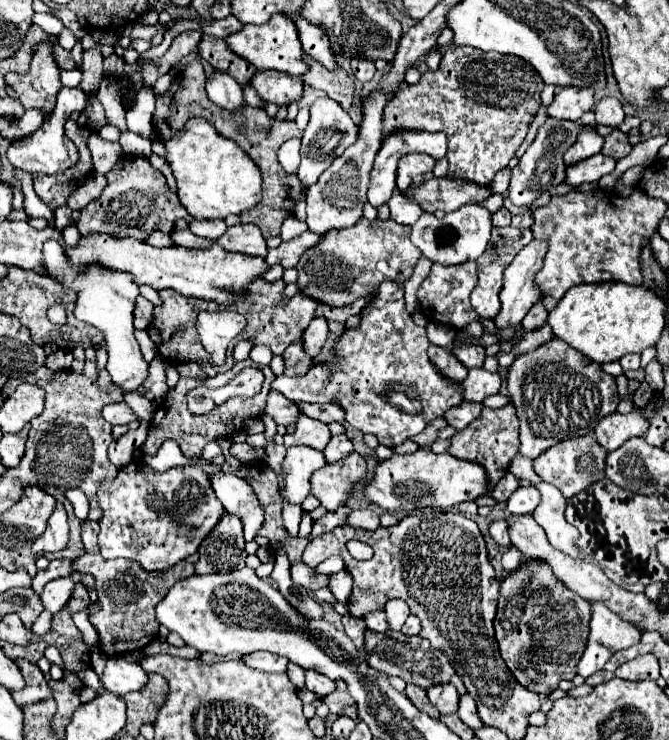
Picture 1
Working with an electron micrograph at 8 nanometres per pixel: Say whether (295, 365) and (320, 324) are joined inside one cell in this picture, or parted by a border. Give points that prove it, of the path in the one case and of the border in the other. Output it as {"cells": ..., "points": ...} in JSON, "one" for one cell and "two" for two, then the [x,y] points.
{"cells":"two","points":[[301,340],[304,346],[304,351],[311,358]]}

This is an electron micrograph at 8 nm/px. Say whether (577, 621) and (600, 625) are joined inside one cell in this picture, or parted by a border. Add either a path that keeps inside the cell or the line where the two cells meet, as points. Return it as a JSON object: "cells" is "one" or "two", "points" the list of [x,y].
{"cells":"two","points":[[577,674],[578,663],[580,662],[580,659],[584,654],[584,649],[586,649],[586,645],[588,644],[589,624],[591,621],[590,602]]}

